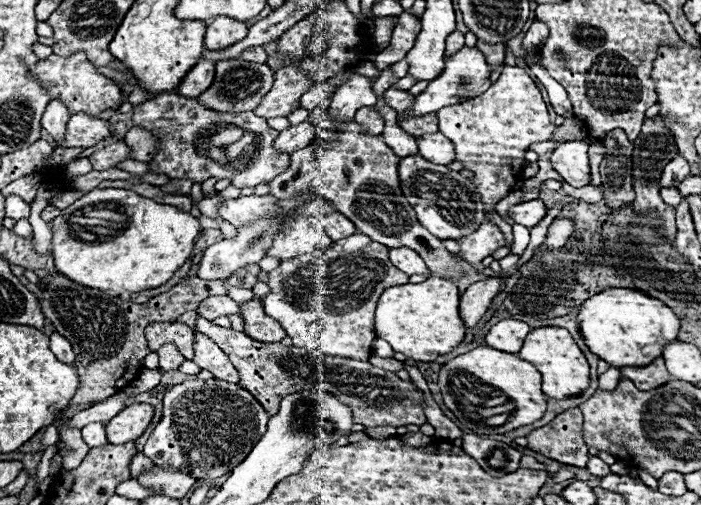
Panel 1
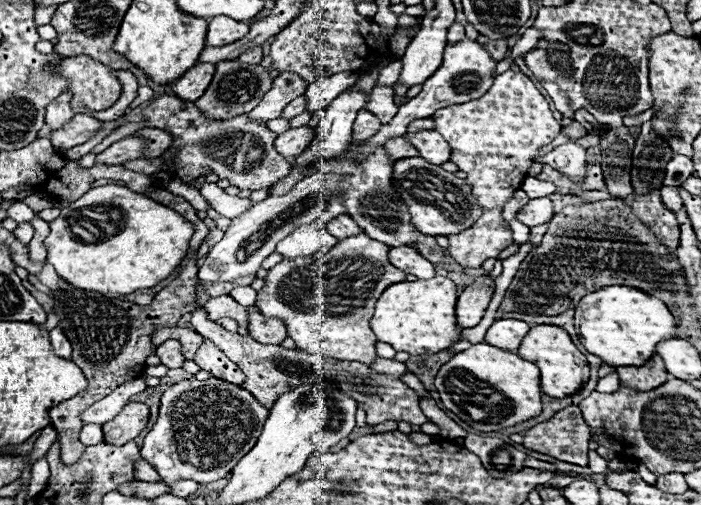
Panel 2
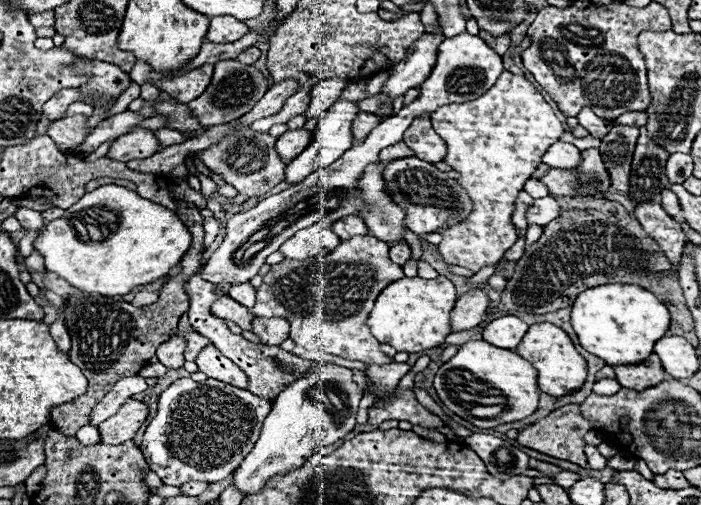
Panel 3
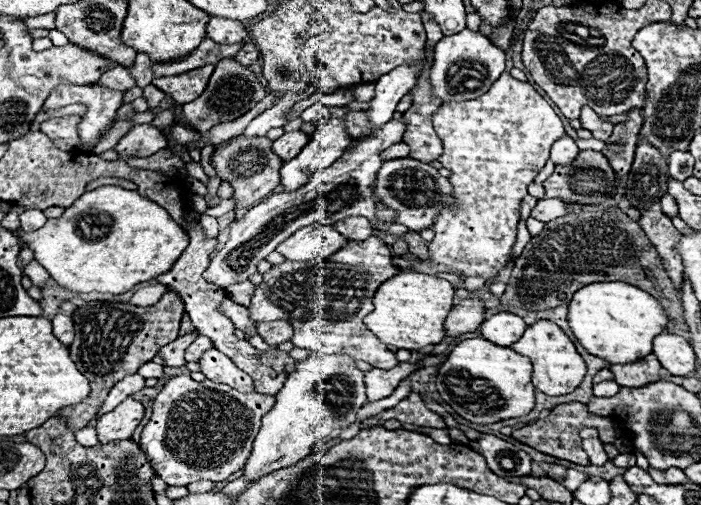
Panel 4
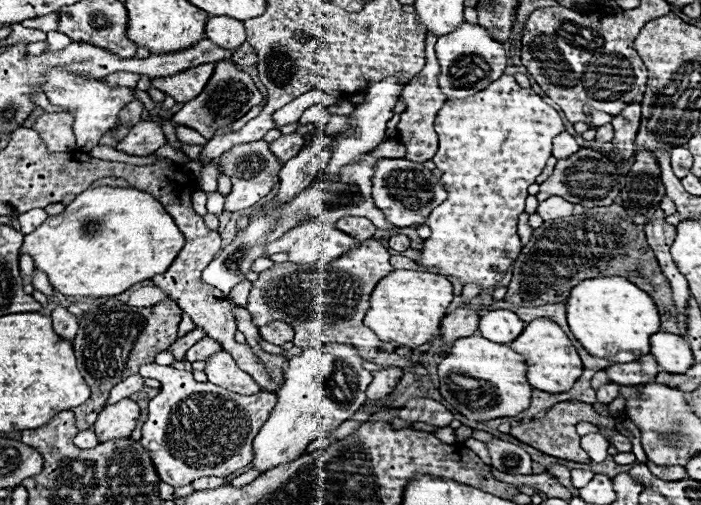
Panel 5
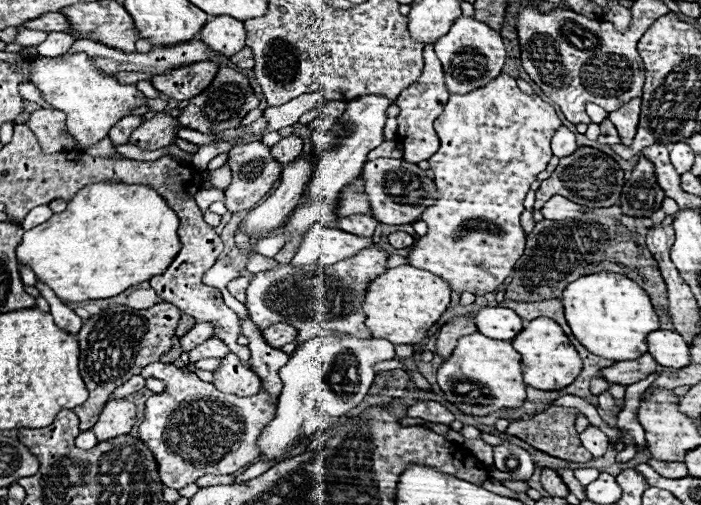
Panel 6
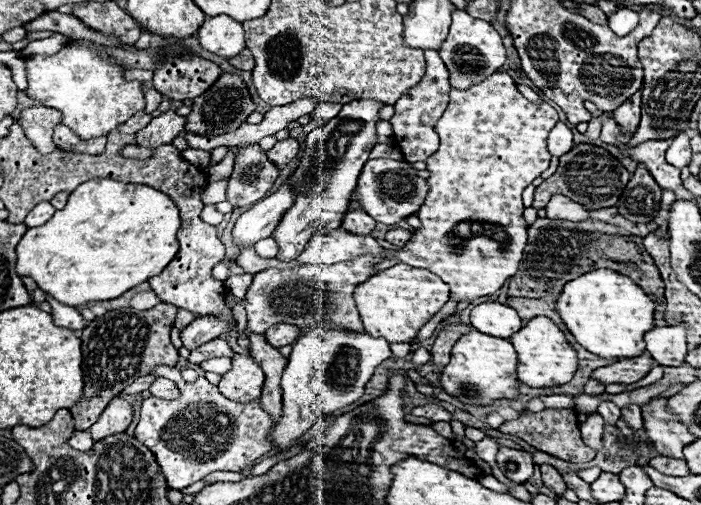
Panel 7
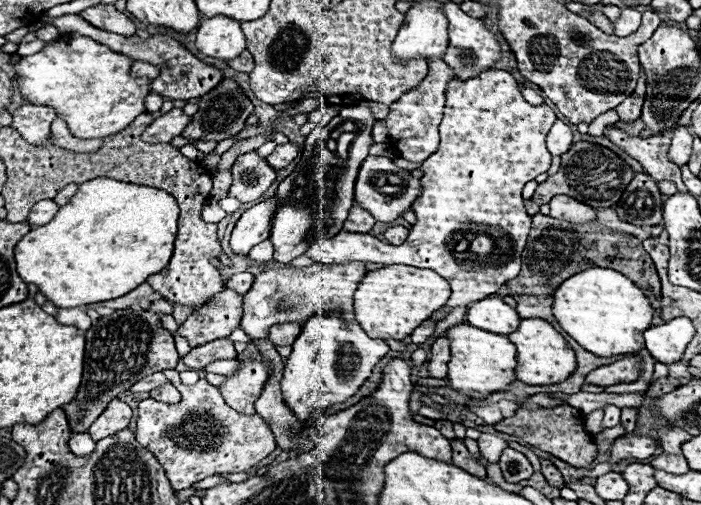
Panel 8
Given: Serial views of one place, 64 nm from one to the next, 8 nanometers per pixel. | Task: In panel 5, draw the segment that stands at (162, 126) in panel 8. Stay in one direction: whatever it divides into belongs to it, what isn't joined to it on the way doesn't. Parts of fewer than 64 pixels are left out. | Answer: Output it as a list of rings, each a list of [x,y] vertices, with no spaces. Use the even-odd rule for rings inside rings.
[[[156,120],[138,122],[130,128],[130,132],[116,144],[116,150],[132,154],[132,156],[148,156],[154,154],[160,146],[166,144],[162,124]]]

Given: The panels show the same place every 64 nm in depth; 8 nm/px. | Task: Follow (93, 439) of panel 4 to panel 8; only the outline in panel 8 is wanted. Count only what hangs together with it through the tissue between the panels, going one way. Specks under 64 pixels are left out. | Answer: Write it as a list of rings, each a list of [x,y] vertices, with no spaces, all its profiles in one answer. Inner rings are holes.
[[[80,432],[80,434],[72,434],[72,438],[68,440],[68,446],[70,450],[76,454],[76,456],[86,456],[86,454],[92,454],[94,452],[94,440],[90,438],[88,432]]]

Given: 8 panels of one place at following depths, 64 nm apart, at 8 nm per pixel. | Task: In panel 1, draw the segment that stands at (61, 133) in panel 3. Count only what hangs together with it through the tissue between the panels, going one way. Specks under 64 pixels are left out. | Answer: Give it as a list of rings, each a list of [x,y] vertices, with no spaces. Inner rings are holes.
[[[74,114],[70,116],[66,124],[66,138],[64,138],[64,148],[92,148],[98,142],[106,140],[108,134],[108,120],[100,120],[88,114]]]

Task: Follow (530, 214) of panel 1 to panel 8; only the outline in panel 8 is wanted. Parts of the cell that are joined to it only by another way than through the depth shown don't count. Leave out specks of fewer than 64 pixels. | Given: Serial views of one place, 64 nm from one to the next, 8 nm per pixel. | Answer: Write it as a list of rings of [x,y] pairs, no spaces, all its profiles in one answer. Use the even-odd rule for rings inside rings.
[[[560,194],[550,200],[550,216],[574,224],[584,224],[596,220],[596,210],[578,200],[572,200],[570,196]]]

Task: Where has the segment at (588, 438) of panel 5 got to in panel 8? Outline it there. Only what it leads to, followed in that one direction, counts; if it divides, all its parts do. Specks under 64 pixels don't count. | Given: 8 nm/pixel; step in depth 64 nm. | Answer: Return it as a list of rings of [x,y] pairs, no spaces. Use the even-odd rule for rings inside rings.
[[[594,410],[594,412],[584,416],[584,430],[592,438],[592,442],[596,442],[596,436],[604,430],[602,428],[602,416],[604,416],[602,410]]]

